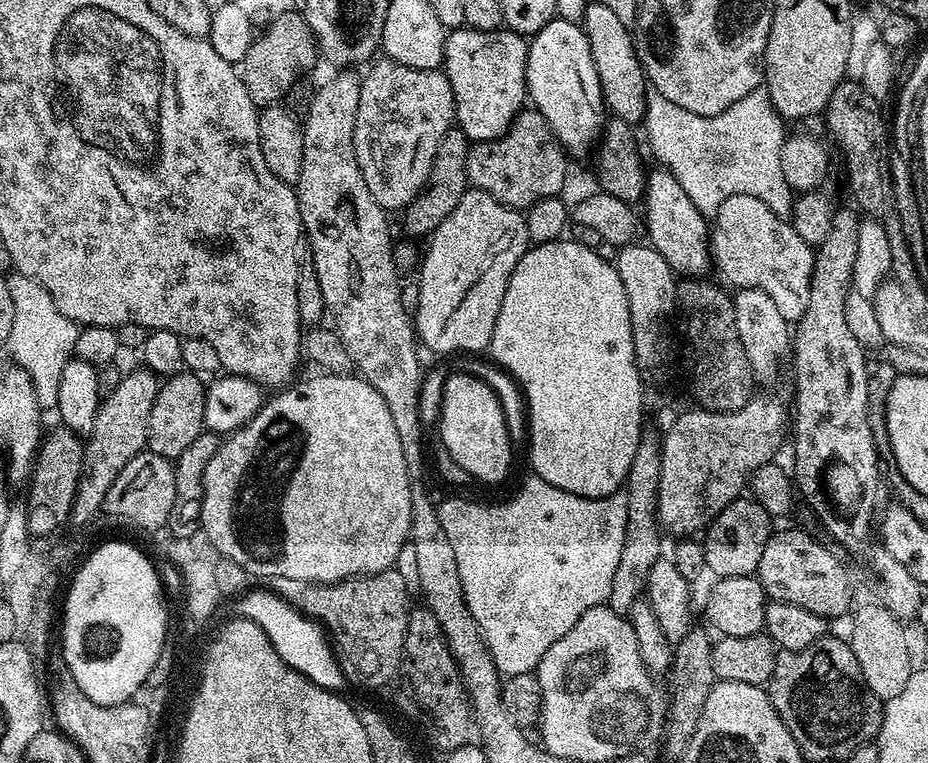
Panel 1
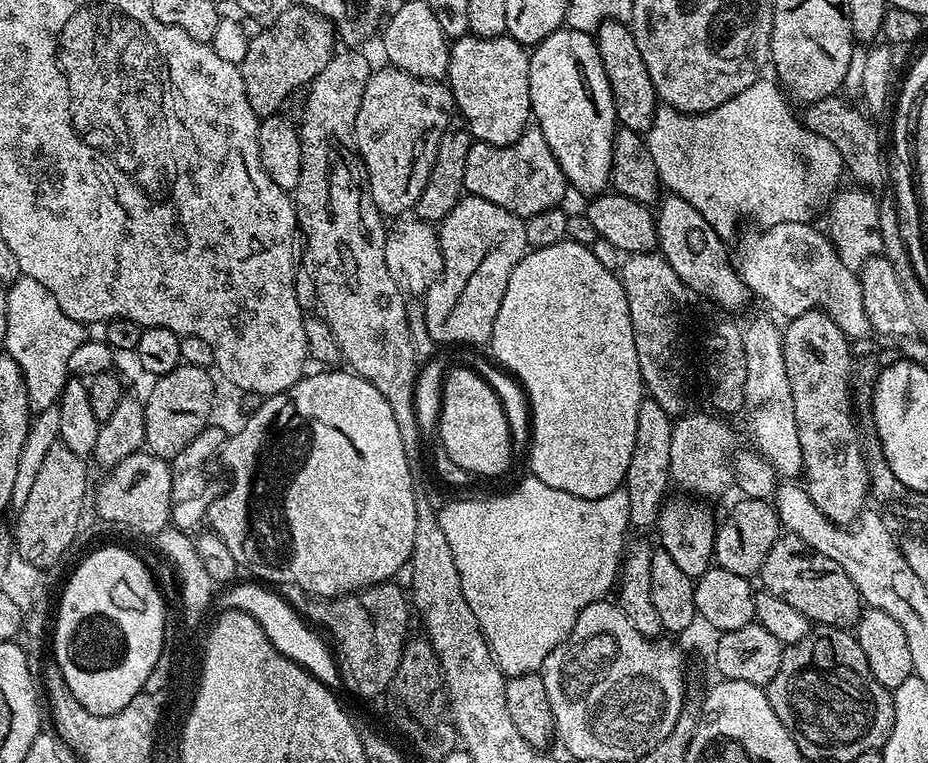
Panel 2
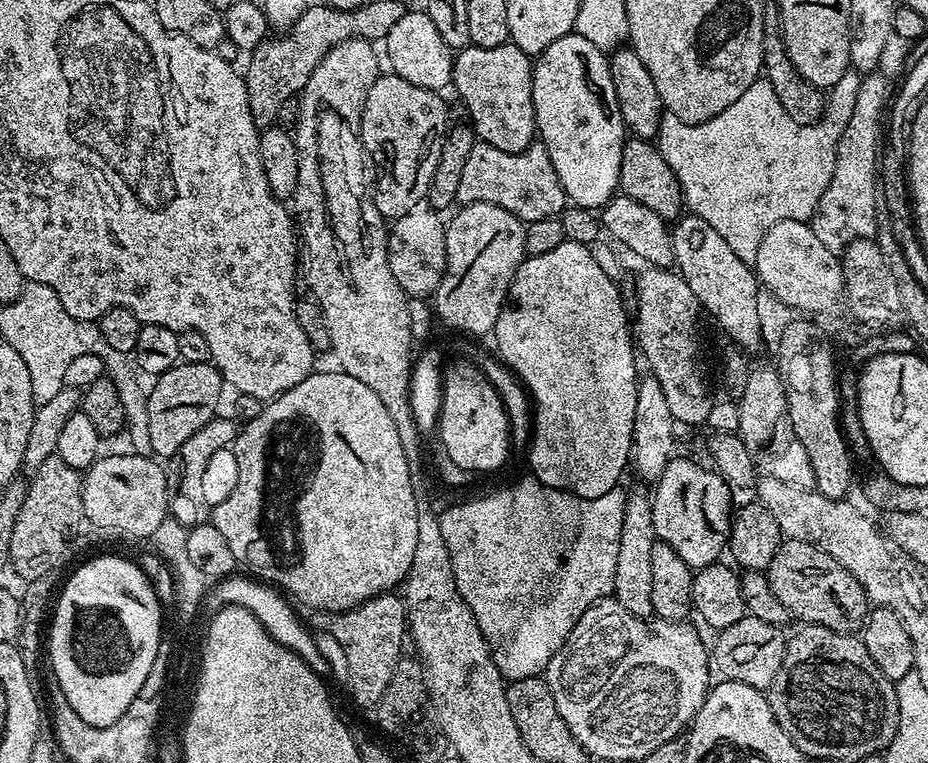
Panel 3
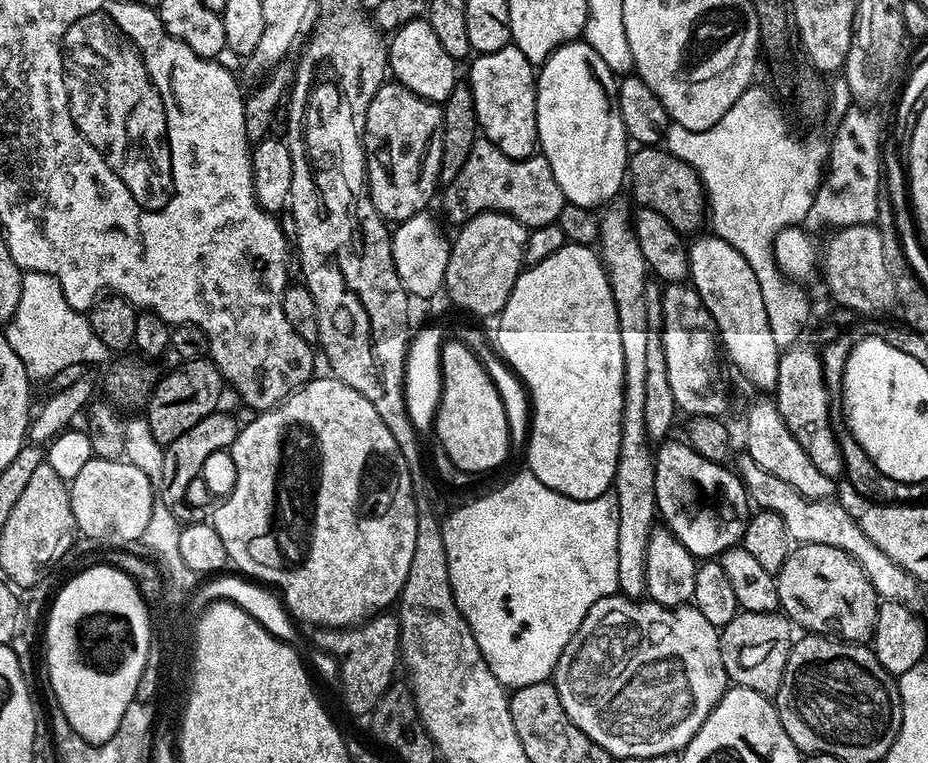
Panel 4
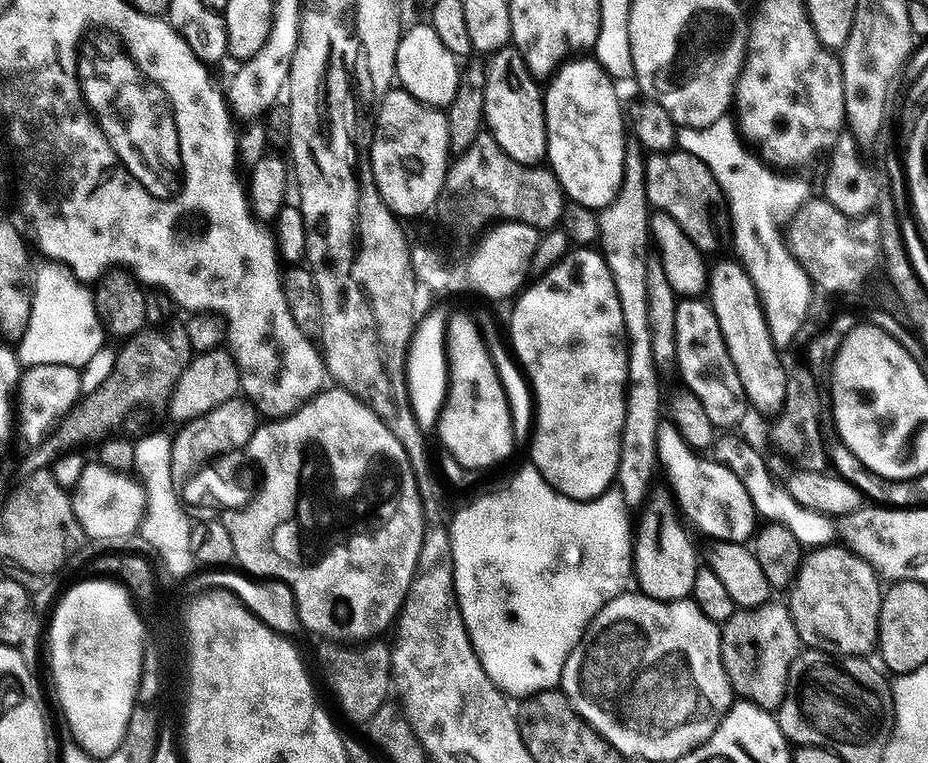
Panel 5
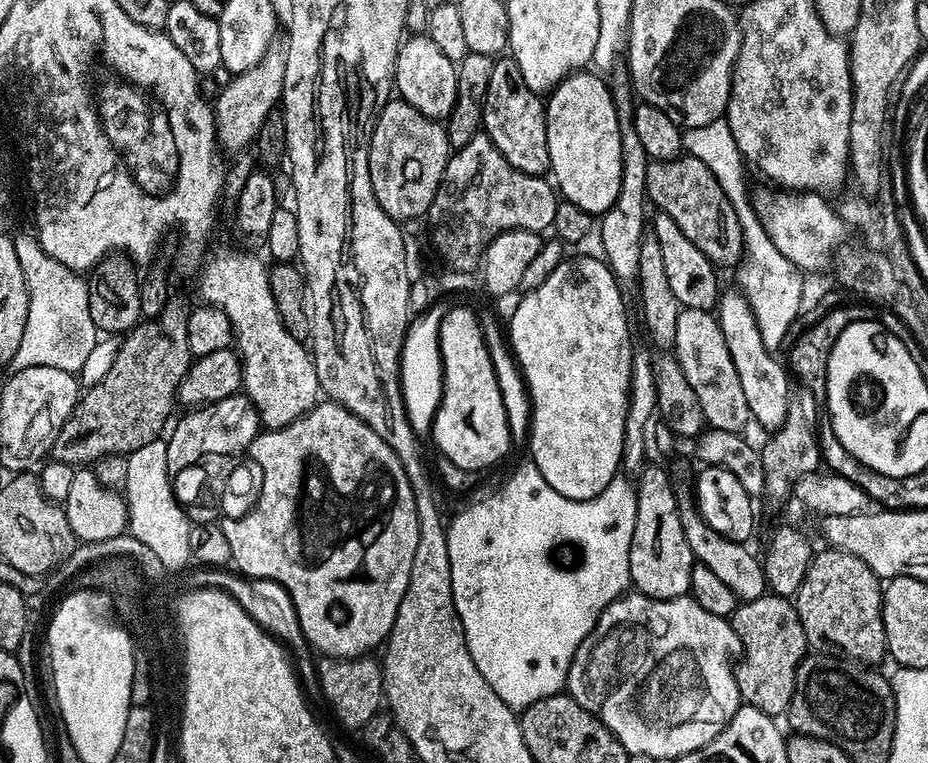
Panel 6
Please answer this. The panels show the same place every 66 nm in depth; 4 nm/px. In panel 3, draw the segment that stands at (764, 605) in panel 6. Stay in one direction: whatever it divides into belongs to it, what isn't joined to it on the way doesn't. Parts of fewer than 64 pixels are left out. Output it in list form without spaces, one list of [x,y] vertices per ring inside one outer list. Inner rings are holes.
[[[747,614],[734,626],[719,629],[716,645],[711,645],[710,656],[720,667],[720,676],[725,680],[737,680],[746,686],[754,686],[767,690],[774,682],[778,670],[782,666],[784,651],[788,645],[783,627],[762,622],[762,618],[754,618]]]

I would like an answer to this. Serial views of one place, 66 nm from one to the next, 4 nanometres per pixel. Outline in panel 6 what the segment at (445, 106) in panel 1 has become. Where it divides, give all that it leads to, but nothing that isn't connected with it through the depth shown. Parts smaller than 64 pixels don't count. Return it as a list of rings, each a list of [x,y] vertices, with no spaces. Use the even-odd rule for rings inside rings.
[[[393,98],[376,117],[376,125],[370,134],[367,187],[372,187],[372,196],[386,215],[396,220],[423,217],[434,202],[449,155],[445,125],[414,110],[414,106],[405,100]]]

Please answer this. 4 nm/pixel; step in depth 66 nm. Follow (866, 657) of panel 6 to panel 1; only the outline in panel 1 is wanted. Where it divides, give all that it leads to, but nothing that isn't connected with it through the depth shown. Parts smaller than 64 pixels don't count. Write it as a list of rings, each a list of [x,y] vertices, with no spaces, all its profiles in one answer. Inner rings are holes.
[[[800,528],[777,531],[768,539],[766,550],[762,550],[762,562],[758,562],[754,575],[764,588],[768,600],[802,606],[802,610],[810,610],[810,614],[833,618],[844,611],[847,613],[854,604],[852,584],[848,581],[843,562]]]

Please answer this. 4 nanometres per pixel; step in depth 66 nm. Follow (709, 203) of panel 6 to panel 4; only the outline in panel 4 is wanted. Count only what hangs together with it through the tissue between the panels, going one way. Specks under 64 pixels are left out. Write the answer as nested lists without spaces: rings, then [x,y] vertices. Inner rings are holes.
[[[637,147],[628,158],[626,180],[630,188],[632,184],[631,199],[636,199],[635,203],[641,208],[649,208],[662,214],[662,218],[666,218],[666,222],[670,222],[670,226],[674,226],[677,232],[696,234],[703,229],[700,228],[703,224],[705,227],[706,197],[699,174],[695,168],[691,168],[663,147]]]

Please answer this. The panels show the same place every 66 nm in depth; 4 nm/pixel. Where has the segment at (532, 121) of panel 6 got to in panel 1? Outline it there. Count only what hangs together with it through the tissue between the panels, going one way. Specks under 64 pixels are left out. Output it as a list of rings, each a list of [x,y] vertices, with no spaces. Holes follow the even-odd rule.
[[[467,26],[453,28],[444,38],[444,62],[442,71],[450,82],[456,107],[455,123],[468,136],[469,141],[496,140],[514,122],[514,118],[525,107],[528,94],[526,82],[526,62],[528,61],[528,40],[519,32],[501,26],[487,32]]]

